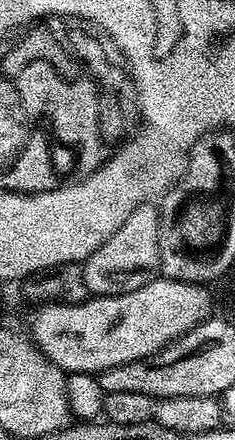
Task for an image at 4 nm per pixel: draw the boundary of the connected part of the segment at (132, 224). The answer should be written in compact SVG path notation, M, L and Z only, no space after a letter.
M154 203L137 206L98 250L82 261L85 286L91 296L120 296L156 279L159 272L159 210Z

